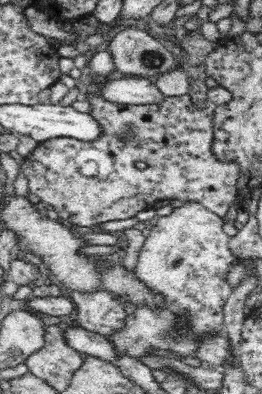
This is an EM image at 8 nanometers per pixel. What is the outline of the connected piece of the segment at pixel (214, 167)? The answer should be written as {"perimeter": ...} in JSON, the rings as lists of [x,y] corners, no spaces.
{"perimeter":[[[106,79],[97,80],[96,83],[90,83],[86,91],[86,100],[92,108],[90,116],[100,124],[103,131],[99,138],[82,141],[57,137],[40,141],[39,146],[20,161],[20,170],[29,182],[30,196],[45,203],[49,209],[56,210],[62,219],[82,227],[116,219],[130,219],[139,211],[152,208],[156,201],[172,198],[201,203],[216,215],[225,216],[230,203],[237,197],[240,170],[235,161],[223,163],[212,153],[213,120],[215,110],[229,103],[232,94],[219,86],[209,89],[205,109],[194,107],[189,93],[166,98],[163,103],[124,105],[111,103],[100,96],[100,89],[106,83]]]}

